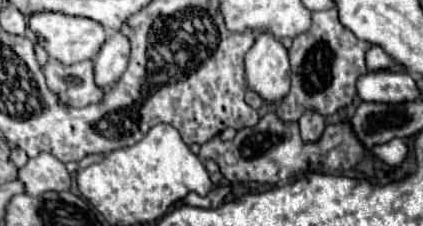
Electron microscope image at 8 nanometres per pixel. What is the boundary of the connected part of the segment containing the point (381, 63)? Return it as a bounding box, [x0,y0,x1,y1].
[366,45,400,69]

